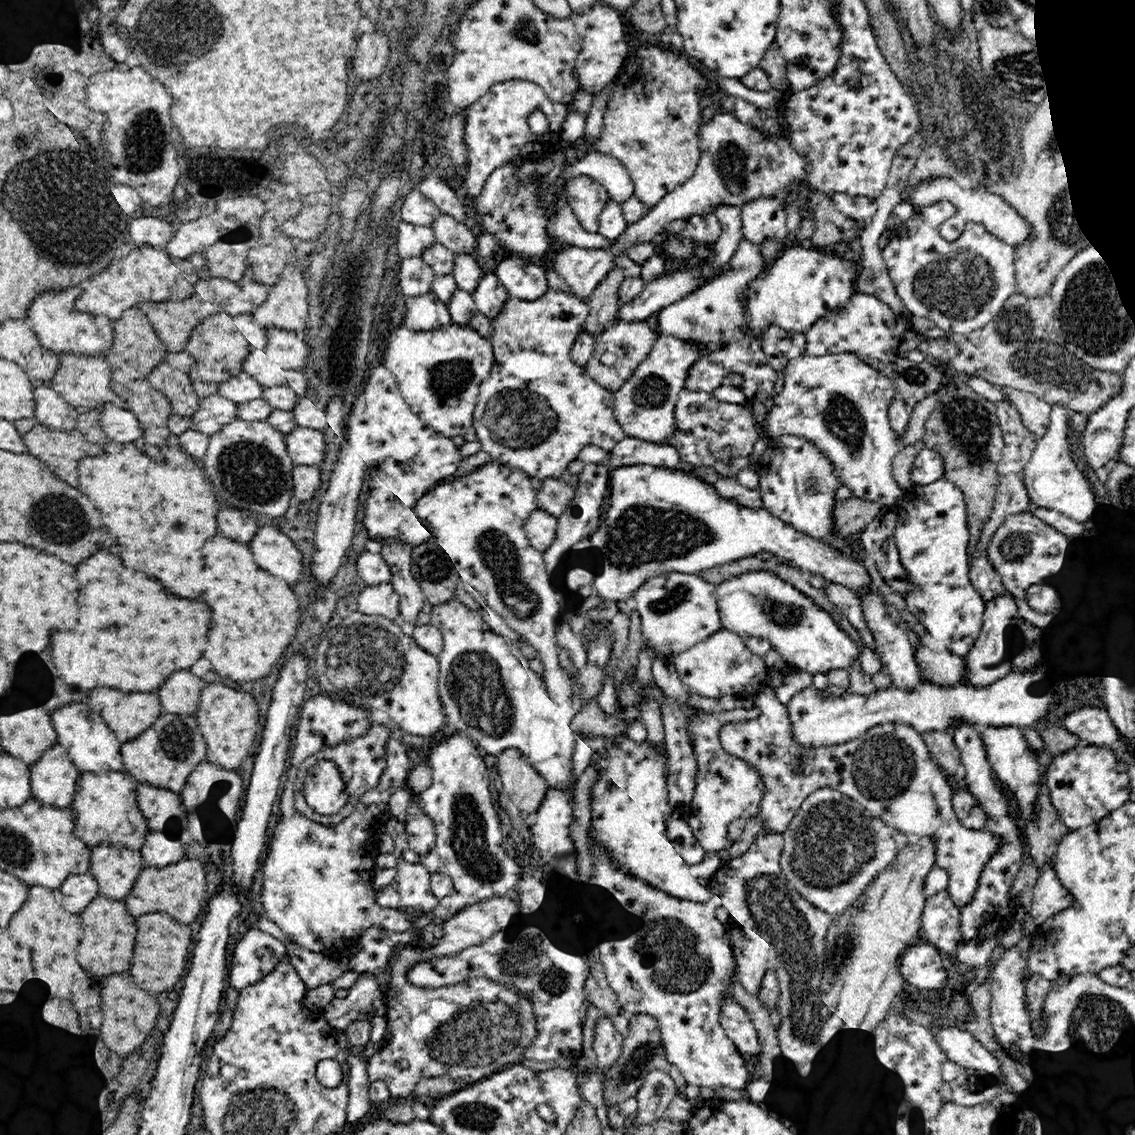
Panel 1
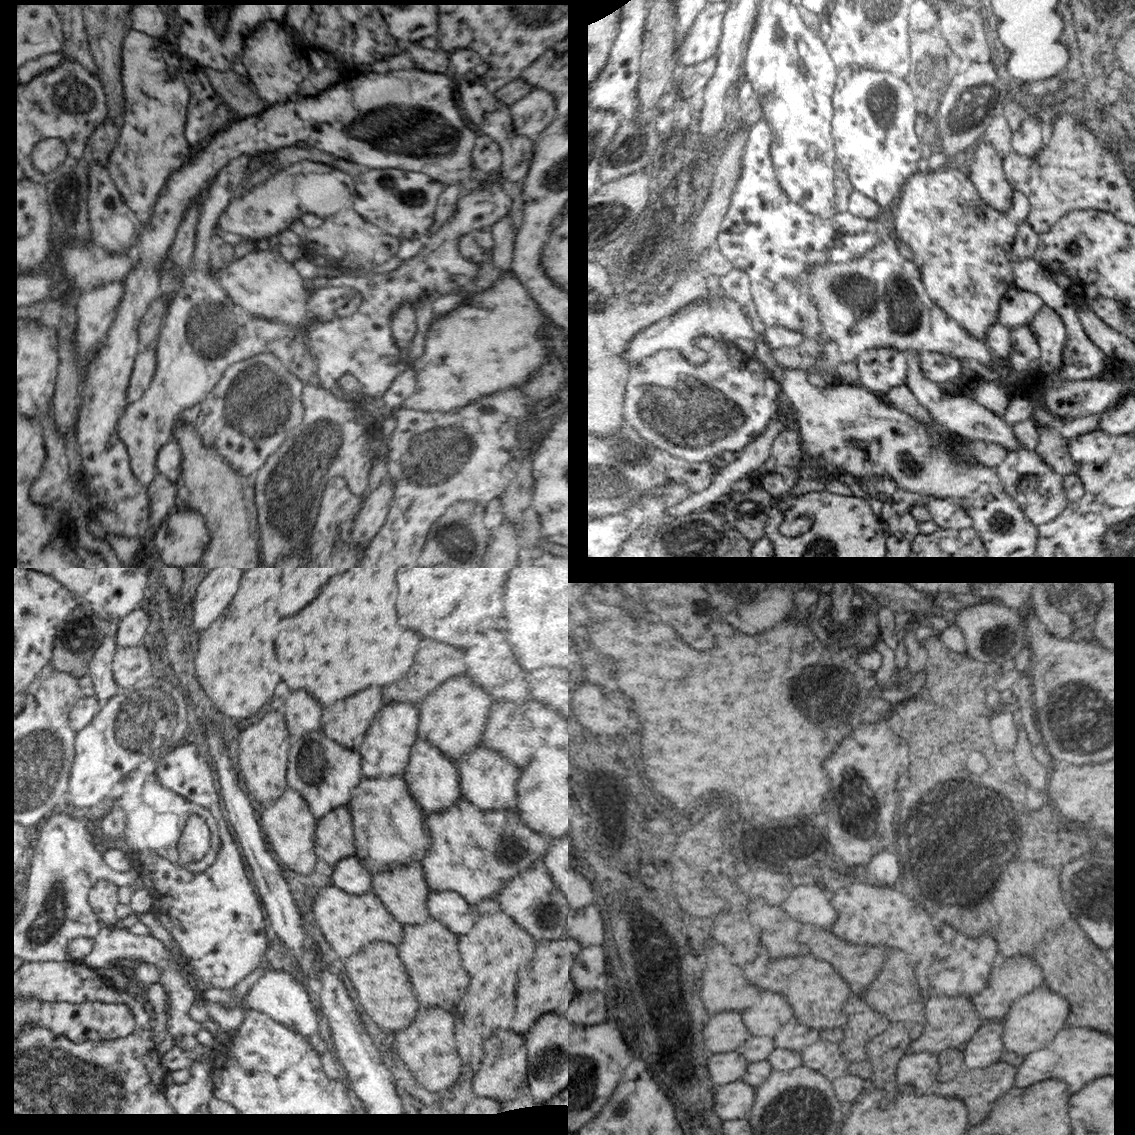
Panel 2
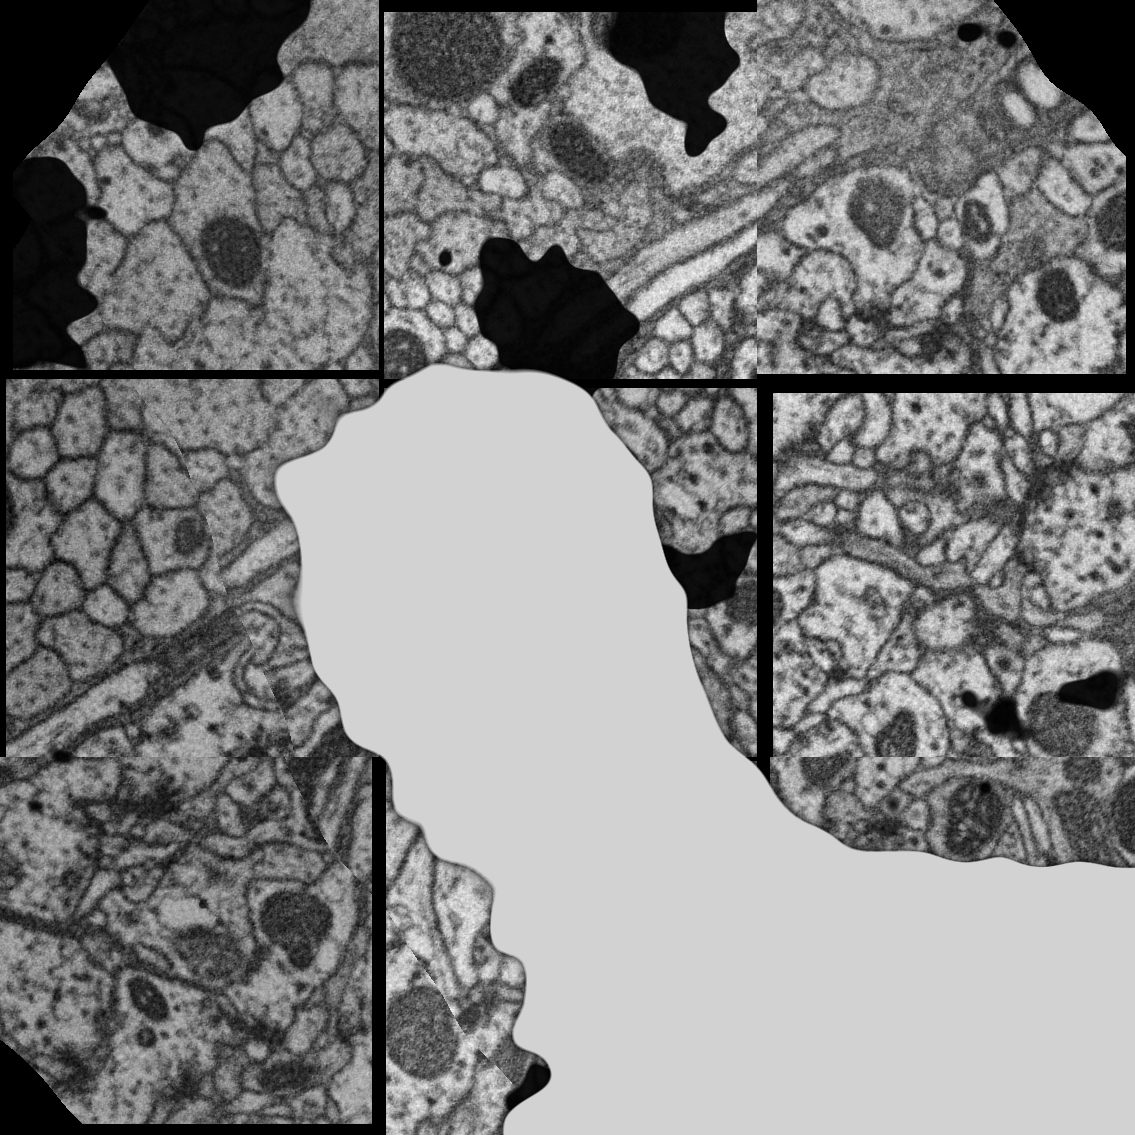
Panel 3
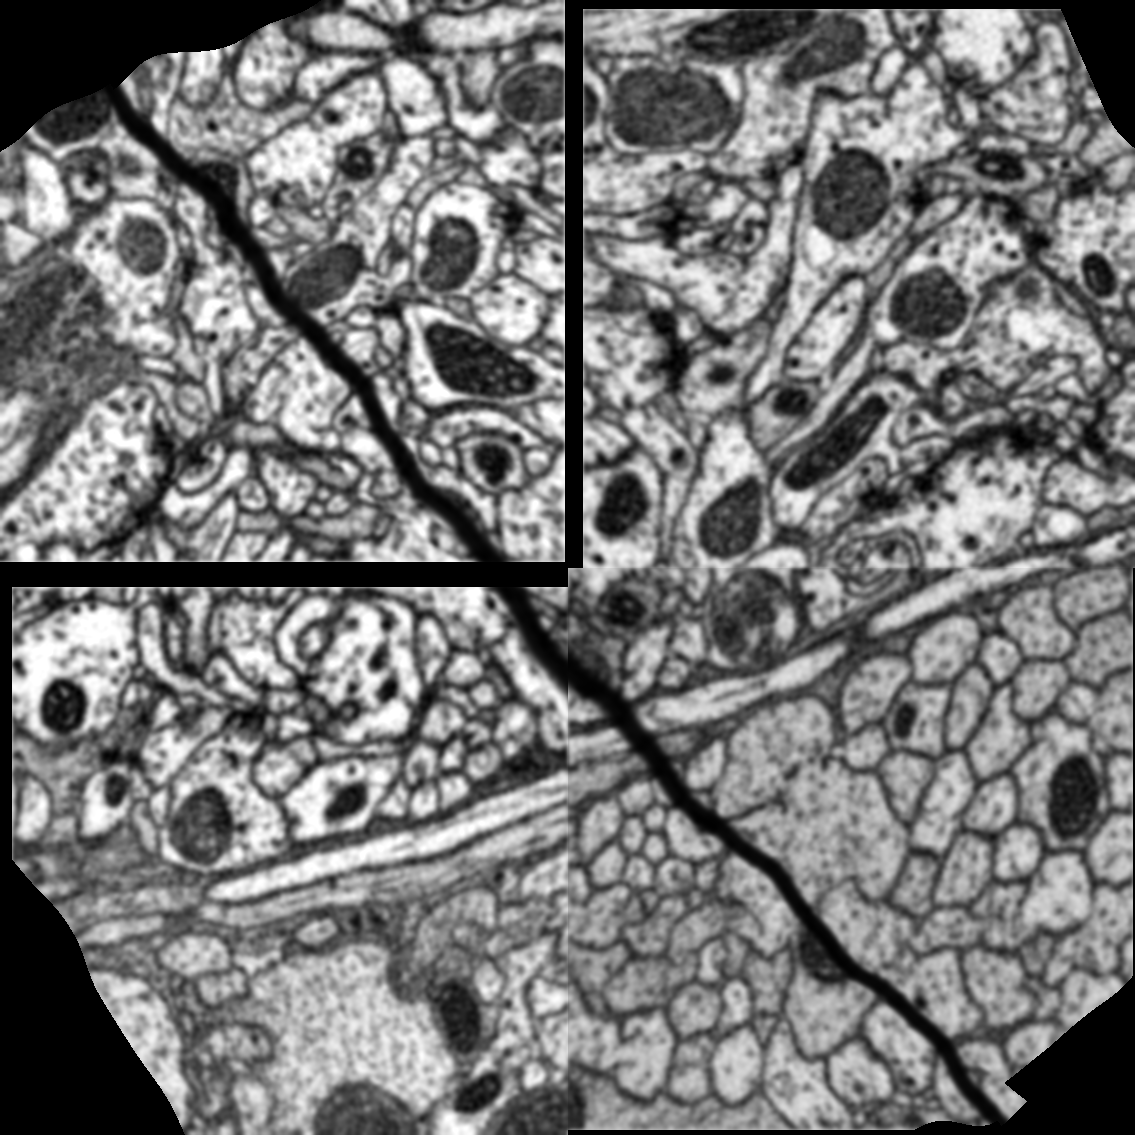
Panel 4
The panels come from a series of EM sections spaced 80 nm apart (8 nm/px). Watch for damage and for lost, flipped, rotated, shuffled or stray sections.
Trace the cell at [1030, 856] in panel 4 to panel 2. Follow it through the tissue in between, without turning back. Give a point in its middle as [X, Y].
[486, 775]

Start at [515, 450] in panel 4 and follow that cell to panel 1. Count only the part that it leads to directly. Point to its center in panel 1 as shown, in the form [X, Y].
[556, 494]

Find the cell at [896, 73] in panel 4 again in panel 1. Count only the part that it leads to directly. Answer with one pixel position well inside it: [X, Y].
[736, 1020]

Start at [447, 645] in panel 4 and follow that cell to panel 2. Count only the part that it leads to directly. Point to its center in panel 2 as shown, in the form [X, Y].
[1124, 417]

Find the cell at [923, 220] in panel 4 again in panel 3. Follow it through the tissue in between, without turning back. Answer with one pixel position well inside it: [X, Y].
[299, 1038]

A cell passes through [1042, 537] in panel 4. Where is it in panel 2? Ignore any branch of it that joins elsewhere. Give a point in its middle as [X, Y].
[277, 995]

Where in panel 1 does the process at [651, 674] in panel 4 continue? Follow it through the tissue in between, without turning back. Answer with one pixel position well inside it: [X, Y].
[399, 555]

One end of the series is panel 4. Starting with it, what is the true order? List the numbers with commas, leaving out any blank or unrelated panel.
4, 3, 1, 2

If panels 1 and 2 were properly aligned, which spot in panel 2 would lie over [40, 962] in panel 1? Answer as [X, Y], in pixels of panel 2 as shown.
[514, 983]

